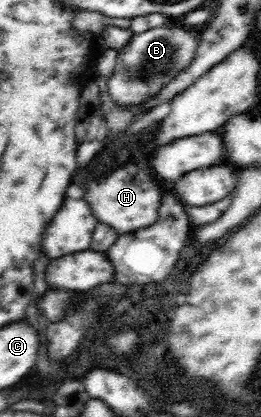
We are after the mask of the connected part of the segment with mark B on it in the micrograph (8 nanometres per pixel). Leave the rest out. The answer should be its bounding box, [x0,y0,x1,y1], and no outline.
[107,23,197,105]

